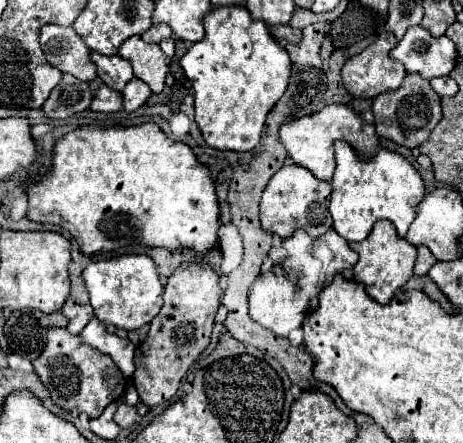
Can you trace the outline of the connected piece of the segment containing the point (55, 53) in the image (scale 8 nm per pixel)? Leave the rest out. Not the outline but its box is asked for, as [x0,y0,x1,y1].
[40,25,96,83]

